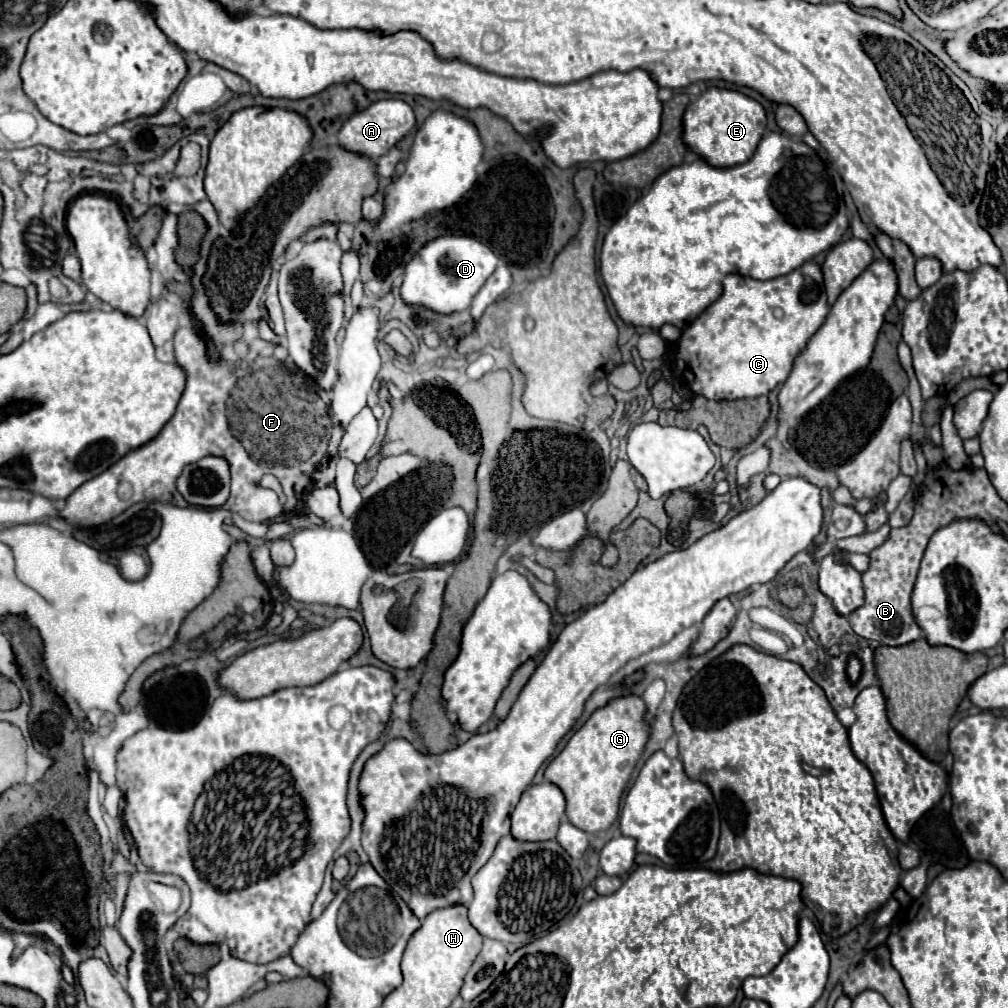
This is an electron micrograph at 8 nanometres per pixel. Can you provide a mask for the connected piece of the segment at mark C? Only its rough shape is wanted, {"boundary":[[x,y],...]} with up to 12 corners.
{"boundary":[[812,261],[726,275],[678,339],[712,401],[766,397],[828,315]]}

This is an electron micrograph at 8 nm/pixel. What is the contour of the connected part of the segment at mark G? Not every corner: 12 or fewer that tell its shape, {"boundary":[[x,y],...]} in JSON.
{"boundary":[[634,693],[610,699],[544,777],[586,833],[614,823],[650,723]]}

